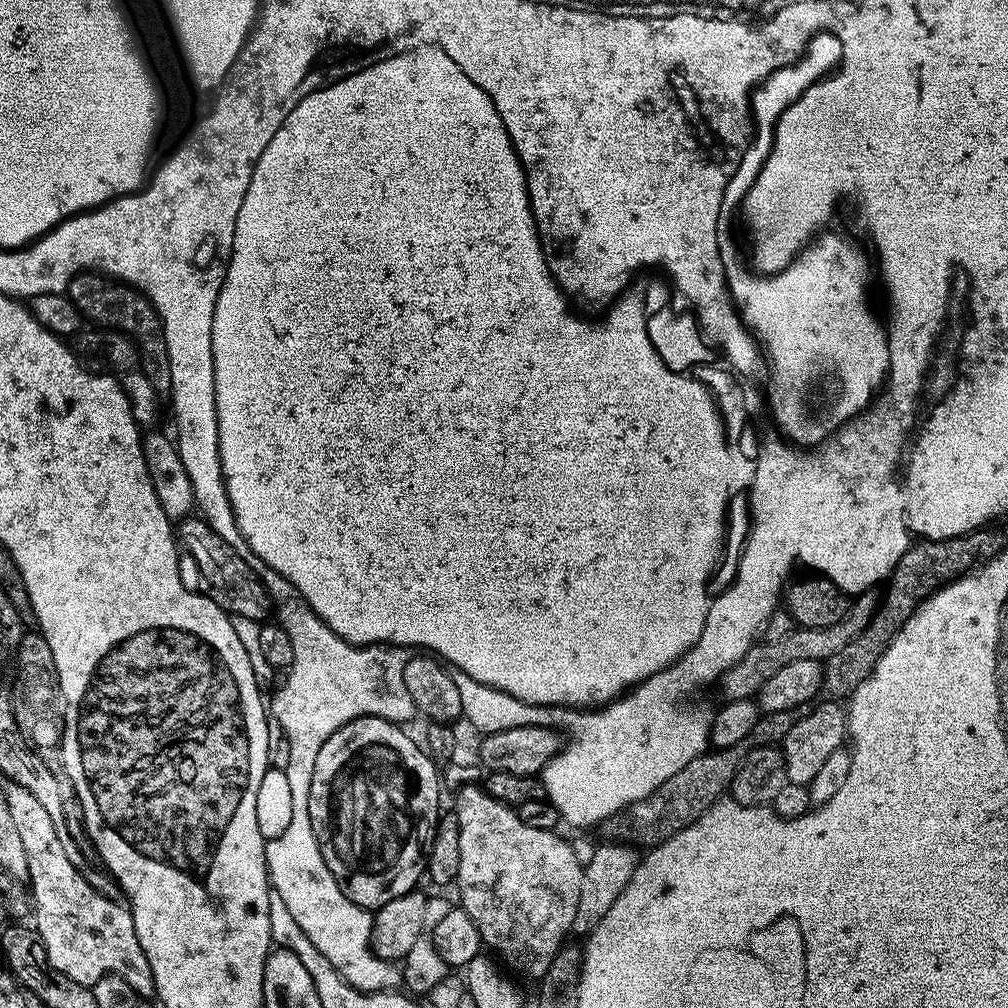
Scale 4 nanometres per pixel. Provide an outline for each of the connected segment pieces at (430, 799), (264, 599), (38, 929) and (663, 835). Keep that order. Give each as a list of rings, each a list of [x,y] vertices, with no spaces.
[[[359,716],[346,726],[342,726],[333,736],[326,738],[322,750],[318,750],[318,758],[314,762],[314,778],[310,782],[310,794],[308,795],[308,809],[310,810],[310,822],[314,826],[314,834],[318,838],[318,846],[322,850],[322,858],[326,866],[330,866],[330,874],[338,882],[338,886],[358,906],[375,910],[386,906],[394,898],[413,891],[416,884],[426,872],[426,845],[436,827],[436,821],[441,815],[440,809],[440,776],[438,767],[431,756],[421,745],[416,745],[410,737],[404,733],[405,729],[398,724],[391,724],[389,720],[383,720],[380,716]]]
[[[185,518],[178,524],[178,540],[182,545],[183,551],[192,555],[194,563],[200,567],[200,572],[204,575],[204,580],[211,589],[211,598],[222,611],[250,618],[261,622],[269,618],[268,611],[272,608],[273,597],[270,595],[270,589],[262,586],[261,573],[253,565],[247,564],[243,556],[240,556],[233,548],[226,546],[218,534],[214,534],[208,521],[203,518]]]
[[[11,782],[3,786],[2,795],[10,806],[10,815],[14,817],[26,850],[34,920],[36,916],[34,931],[43,942],[54,970],[66,974],[66,978],[74,978],[74,982],[89,986],[97,984],[104,976],[121,976],[137,994],[155,993],[154,974],[138,942],[131,911],[119,899],[103,896],[80,873],[81,869],[66,858],[54,822],[50,822],[50,814],[46,814],[42,802],[38,802],[34,794]]]
[[[791,708],[761,715],[754,730],[750,730],[750,734],[742,738],[742,742],[734,742],[734,746],[707,750],[708,752],[702,753],[701,756],[700,753],[693,755],[692,760],[686,762],[686,766],[682,766],[678,774],[674,774],[674,778],[666,778],[666,782],[658,786],[658,790],[631,804],[626,810],[626,815],[611,816],[604,821],[602,831],[608,835],[605,837],[616,842],[627,837],[624,835],[629,832],[637,845],[645,844],[645,849],[651,850],[663,840],[669,840],[674,834],[686,830],[686,826],[690,826],[703,812],[710,810],[710,806],[731,789],[734,774],[748,757],[749,748],[783,745],[786,734],[790,734],[790,729],[804,717],[804,713],[804,708]]]

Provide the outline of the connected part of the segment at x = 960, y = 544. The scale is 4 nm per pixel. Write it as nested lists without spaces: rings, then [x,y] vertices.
[[[992,530],[967,532],[949,540],[920,540],[913,543],[912,547],[906,550],[906,554],[902,554],[902,558],[894,566],[892,575],[886,581],[888,589],[885,590],[884,596],[882,592],[879,597],[876,613],[866,630],[862,630],[862,634],[858,634],[854,642],[842,646],[838,654],[823,661],[822,692],[825,697],[851,697],[858,690],[858,686],[862,686],[866,678],[878,667],[882,654],[887,652],[896,637],[903,633],[905,622],[912,617],[921,600],[927,600],[939,588],[973,571],[981,562],[994,559],[1005,548],[1006,540],[998,533],[988,531]]]

